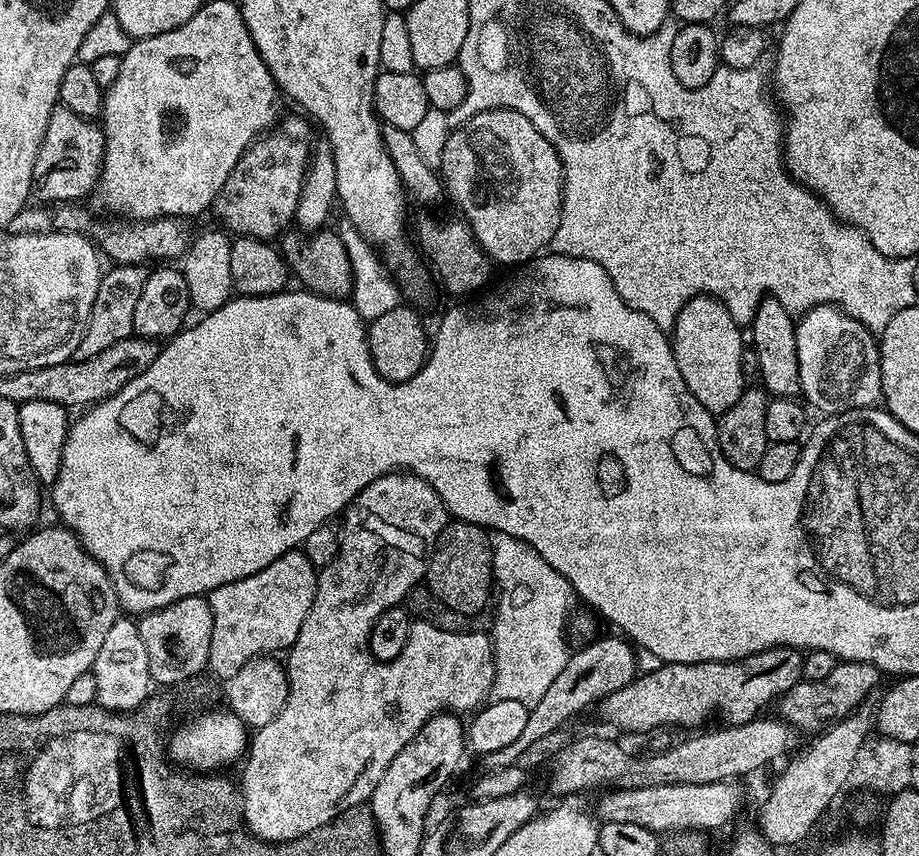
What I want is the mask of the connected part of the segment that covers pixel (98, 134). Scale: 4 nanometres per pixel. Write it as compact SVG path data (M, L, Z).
M57 106L50 114L50 122L46 122L46 134L42 138L42 146L38 150L38 158L34 162L34 178L32 179L32 196L40 202L80 202L88 191L93 191L100 175L100 165L104 163L104 133L99 123L74 114L74 110Z

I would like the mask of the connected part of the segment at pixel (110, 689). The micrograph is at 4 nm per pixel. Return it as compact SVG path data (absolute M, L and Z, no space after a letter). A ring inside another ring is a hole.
M118 618L114 626L110 626L92 671L95 674L97 703L108 711L135 711L148 699L149 688L152 687L149 658L142 643L140 625L135 619Z

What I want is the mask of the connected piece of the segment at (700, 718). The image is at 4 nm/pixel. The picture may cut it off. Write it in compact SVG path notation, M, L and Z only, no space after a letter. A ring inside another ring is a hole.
M768 648L764 652L759 652L758 654L750 654L746 658L741 660L723 660L722 662L698 662L697 664L666 664L661 663L660 668L656 668L653 672L648 672L645 674L637 675L636 679L632 681L631 684L622 686L622 690L614 690L614 694L610 694L601 700L598 705L598 711L600 711L600 716L604 720L609 720L616 728L621 728L624 732L652 732L655 728L692 728L688 730L696 730L704 724L708 719L711 718L715 712L721 712L722 715L728 716L726 718L728 724L745 724L751 720L757 719L761 715L760 712L763 710L767 704L775 705L779 701L780 697L786 694L786 690L790 690L794 685L799 682L802 678L802 662L804 661L804 656L802 655L801 649L798 648Z

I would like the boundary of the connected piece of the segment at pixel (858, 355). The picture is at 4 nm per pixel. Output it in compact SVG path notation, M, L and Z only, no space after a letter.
M819 304L817 308L803 313L796 325L796 341L800 391L803 399L809 405L812 403L820 414L849 412L855 408L871 408L881 403L882 370L877 337L866 326L862 326L862 322L848 315L843 308L834 304Z

